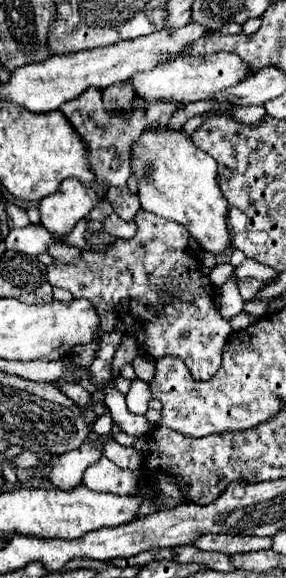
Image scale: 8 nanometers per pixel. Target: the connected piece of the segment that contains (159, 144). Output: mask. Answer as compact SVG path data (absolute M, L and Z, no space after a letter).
M160 129L158 133L144 133L132 147L132 171L138 179L142 175L142 163L148 163L152 171L150 183L138 187L140 207L182 223L204 251L226 253L232 247L232 235L228 233L228 203L216 181L216 161L180 131L170 133L168 129Z

